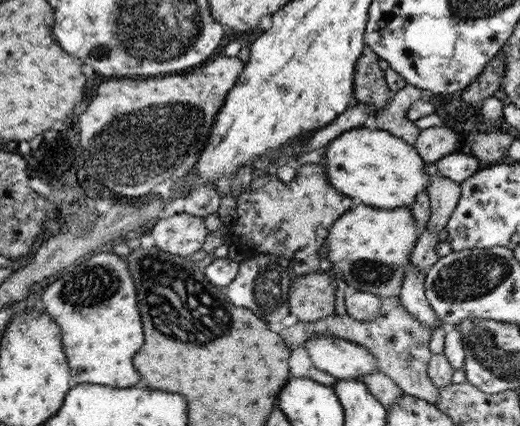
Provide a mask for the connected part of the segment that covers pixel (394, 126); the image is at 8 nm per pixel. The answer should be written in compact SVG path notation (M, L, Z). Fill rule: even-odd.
M409 84L398 90L382 112L376 115L377 129L389 131L393 136L415 146L421 130L406 117L406 112L413 102L422 98L421 94L423 89Z

